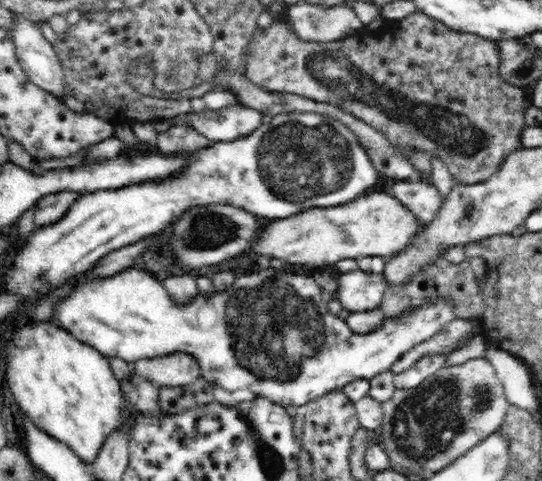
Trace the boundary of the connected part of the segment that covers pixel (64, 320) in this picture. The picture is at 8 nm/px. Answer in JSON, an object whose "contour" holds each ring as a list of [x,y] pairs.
{"contour":[[[139,261],[129,262],[126,269],[110,275],[109,277],[96,277],[95,279],[86,279],[81,283],[76,283],[73,286],[73,291],[65,297],[57,297],[55,307],[53,308],[53,314],[57,317],[60,325],[71,332],[78,340],[85,342],[86,344],[94,347],[102,356],[118,357],[122,360],[126,360],[133,364],[136,361],[140,361],[143,358],[152,358],[157,356],[169,355],[172,353],[190,353],[198,359],[198,365],[201,367],[201,377],[206,379],[210,386],[213,384],[219,384],[230,392],[237,392],[240,389],[248,389],[253,392],[254,395],[267,398],[268,400],[278,404],[282,407],[295,406],[302,410],[302,407],[314,399],[321,400],[330,392],[340,391],[346,384],[354,382],[356,379],[367,379],[370,381],[372,378],[378,376],[382,372],[390,371],[391,366],[400,358],[406,354],[406,351],[410,348],[414,348],[416,345],[427,344],[432,341],[434,334],[438,334],[448,322],[452,319],[456,319],[456,311],[454,311],[454,303],[440,297],[420,305],[417,309],[408,309],[403,312],[399,317],[386,317],[385,321],[372,332],[368,334],[354,334],[350,327],[337,315],[333,315],[328,308],[328,302],[322,299],[322,290],[320,286],[308,278],[308,276],[300,276],[300,274],[282,274],[282,272],[276,272],[272,268],[266,268],[266,270],[260,270],[260,272],[252,272],[250,274],[243,274],[234,279],[232,286],[225,290],[216,290],[211,295],[202,295],[198,293],[190,302],[177,303],[170,293],[166,291],[163,281],[160,281],[152,275],[146,269],[142,269],[142,264]]]}

